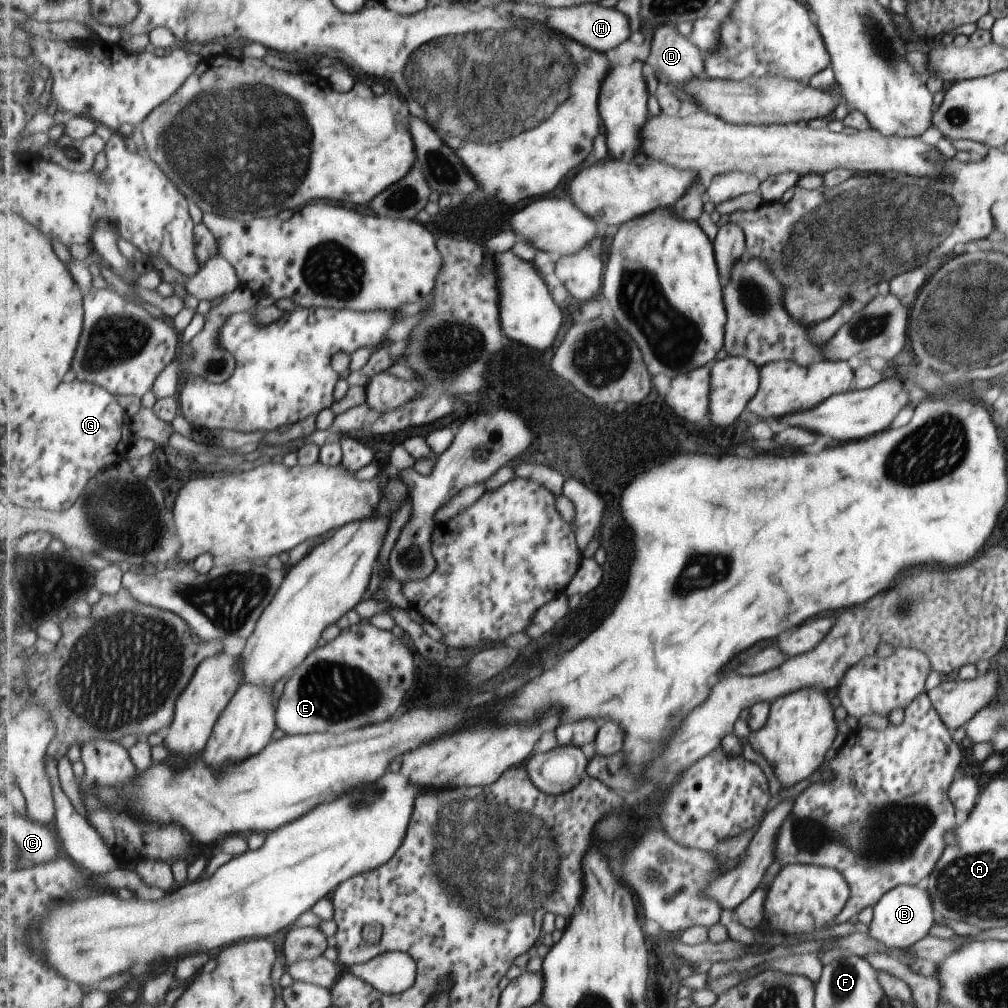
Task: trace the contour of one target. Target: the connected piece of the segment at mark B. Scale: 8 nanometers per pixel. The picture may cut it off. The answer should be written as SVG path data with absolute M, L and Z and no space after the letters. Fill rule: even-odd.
M899 885L887 891L873 906L872 917L868 925L868 935L897 952L913 946L923 938L933 924L932 898L925 888L918 885Z

